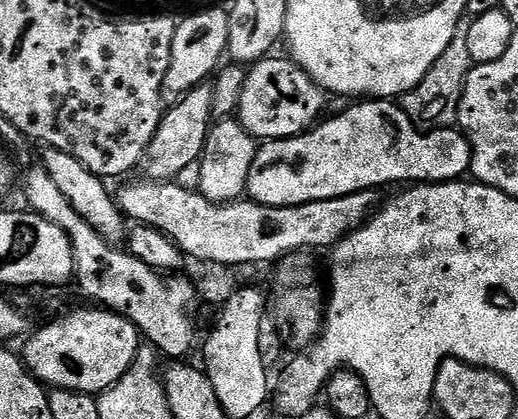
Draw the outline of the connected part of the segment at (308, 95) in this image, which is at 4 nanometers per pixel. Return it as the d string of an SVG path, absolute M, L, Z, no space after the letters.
M264 58L250 65L239 99L237 119L243 129L259 142L293 138L314 128L320 123L328 100L323 89L317 87L313 78L309 78L307 71L294 60L275 59Z

